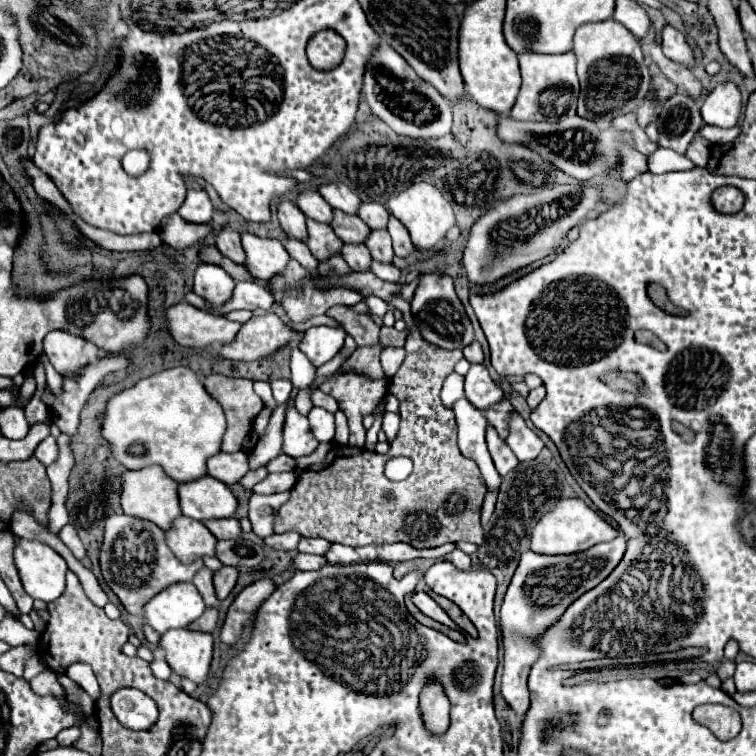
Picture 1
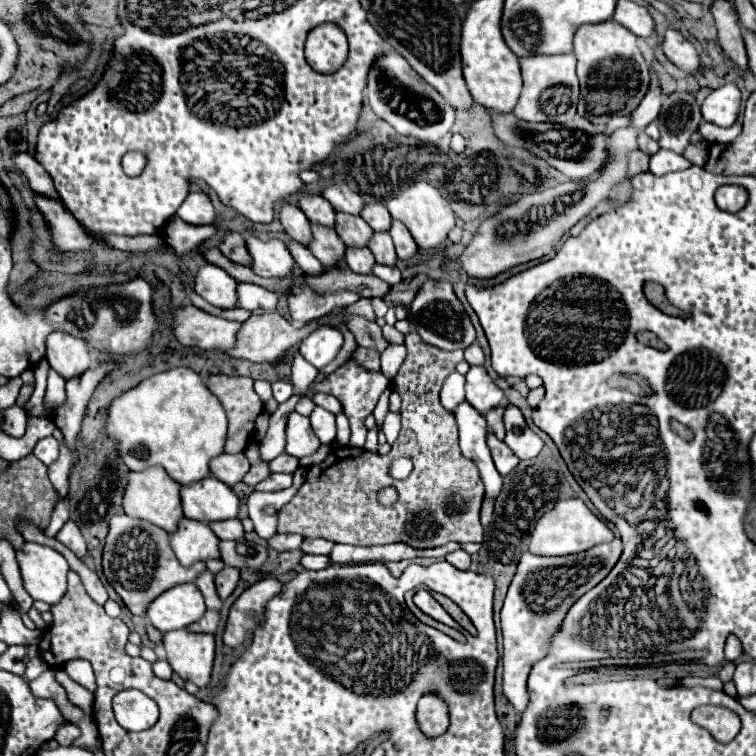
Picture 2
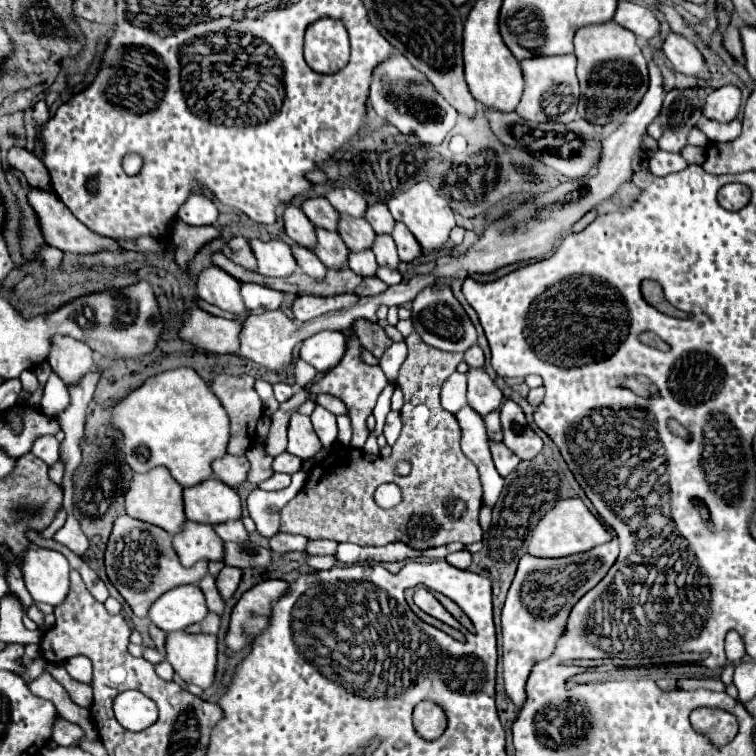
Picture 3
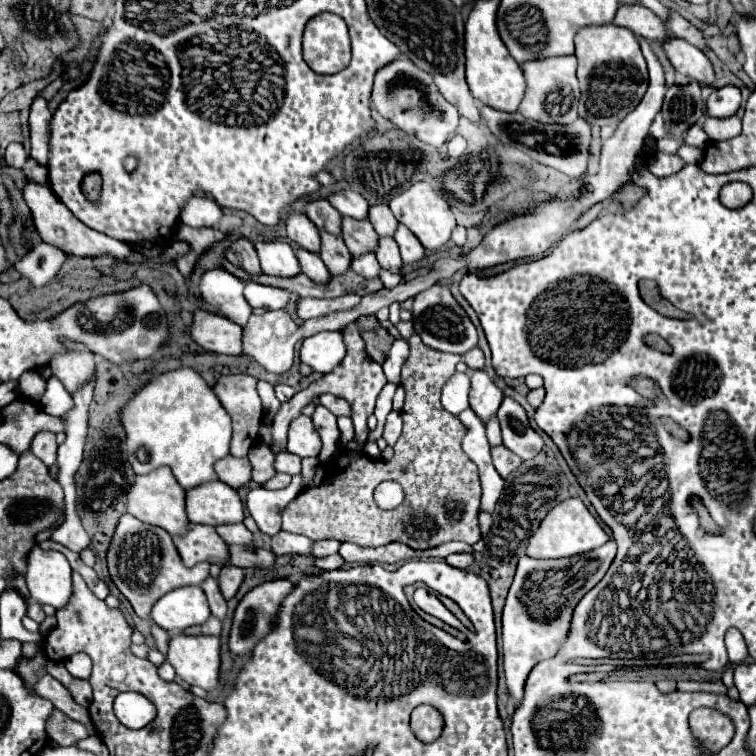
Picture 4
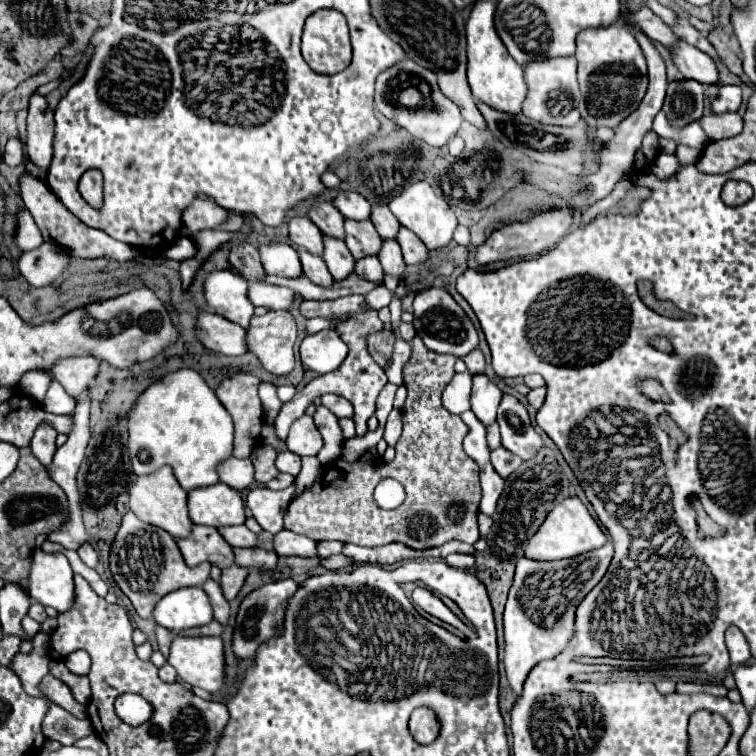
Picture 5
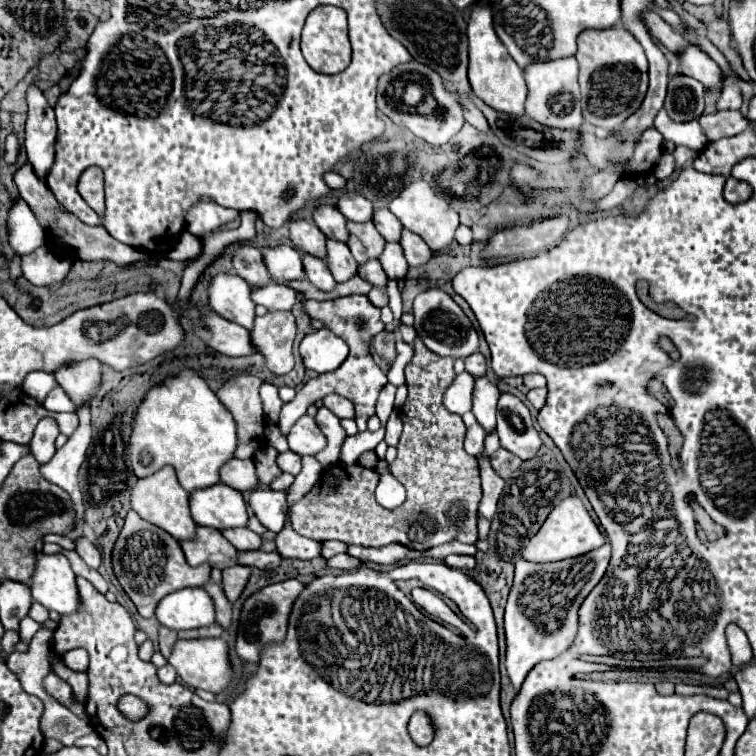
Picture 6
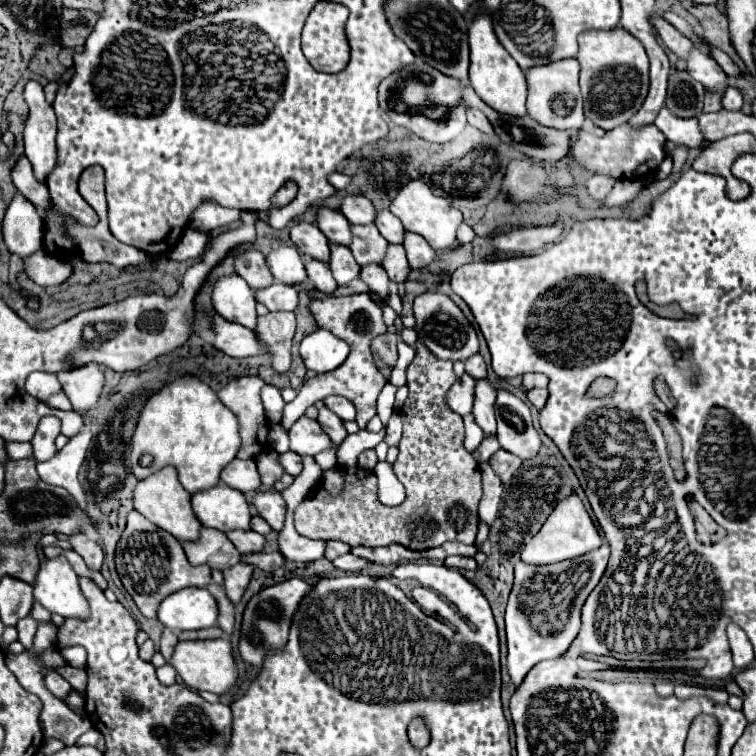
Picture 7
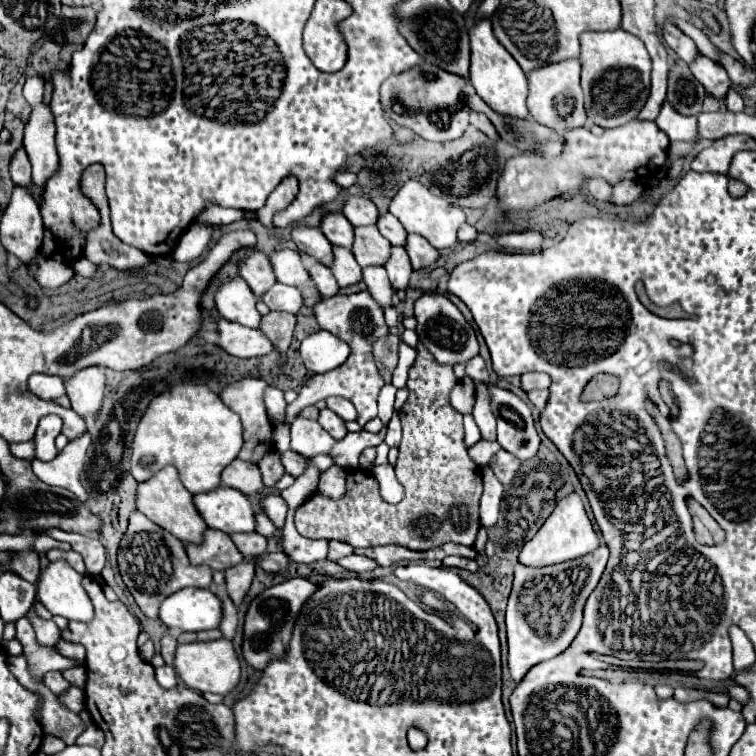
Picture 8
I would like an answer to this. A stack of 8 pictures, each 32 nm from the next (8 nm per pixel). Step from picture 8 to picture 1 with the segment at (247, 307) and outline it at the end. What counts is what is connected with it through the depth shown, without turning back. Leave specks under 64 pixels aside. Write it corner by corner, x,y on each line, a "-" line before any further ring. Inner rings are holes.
198,264
192,290
210,304
226,304
232,296
234,280
218,264

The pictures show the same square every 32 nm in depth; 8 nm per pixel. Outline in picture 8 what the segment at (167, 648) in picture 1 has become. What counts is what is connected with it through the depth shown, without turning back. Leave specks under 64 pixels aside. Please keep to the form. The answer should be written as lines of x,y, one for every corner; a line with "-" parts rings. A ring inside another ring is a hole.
212,640
212,642
190,642
178,644
174,656
174,668
182,682
196,690
196,692
214,692
214,694
228,694
240,680
240,662
236,658
234,646
230,640

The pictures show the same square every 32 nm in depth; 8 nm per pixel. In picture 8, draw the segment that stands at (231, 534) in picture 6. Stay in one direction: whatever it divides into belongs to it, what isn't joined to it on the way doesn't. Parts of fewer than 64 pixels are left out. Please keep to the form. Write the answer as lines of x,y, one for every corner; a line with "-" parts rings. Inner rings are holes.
234,532
234,534
230,534
230,538
232,538
232,542
236,544
236,548
242,552
242,556
246,560
262,556
266,552
268,540
262,534
258,534
258,532
244,532
244,534
242,532

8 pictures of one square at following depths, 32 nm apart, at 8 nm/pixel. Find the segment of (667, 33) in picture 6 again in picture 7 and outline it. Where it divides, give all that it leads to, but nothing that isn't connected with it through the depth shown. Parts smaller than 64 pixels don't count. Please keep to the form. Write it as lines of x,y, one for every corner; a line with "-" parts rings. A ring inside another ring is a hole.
652,16
650,22
652,22
652,28
654,28
656,36
664,42
666,48
670,48
680,58
688,56
688,48
692,48
692,40
690,38
686,38
684,34
680,34
672,24
668,24
660,16

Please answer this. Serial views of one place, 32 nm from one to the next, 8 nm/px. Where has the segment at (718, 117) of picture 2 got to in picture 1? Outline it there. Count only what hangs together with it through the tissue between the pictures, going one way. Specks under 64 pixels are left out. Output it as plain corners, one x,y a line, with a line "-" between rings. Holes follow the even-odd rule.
734,82
718,84
702,102
702,120
710,126
732,128
738,124
742,96

